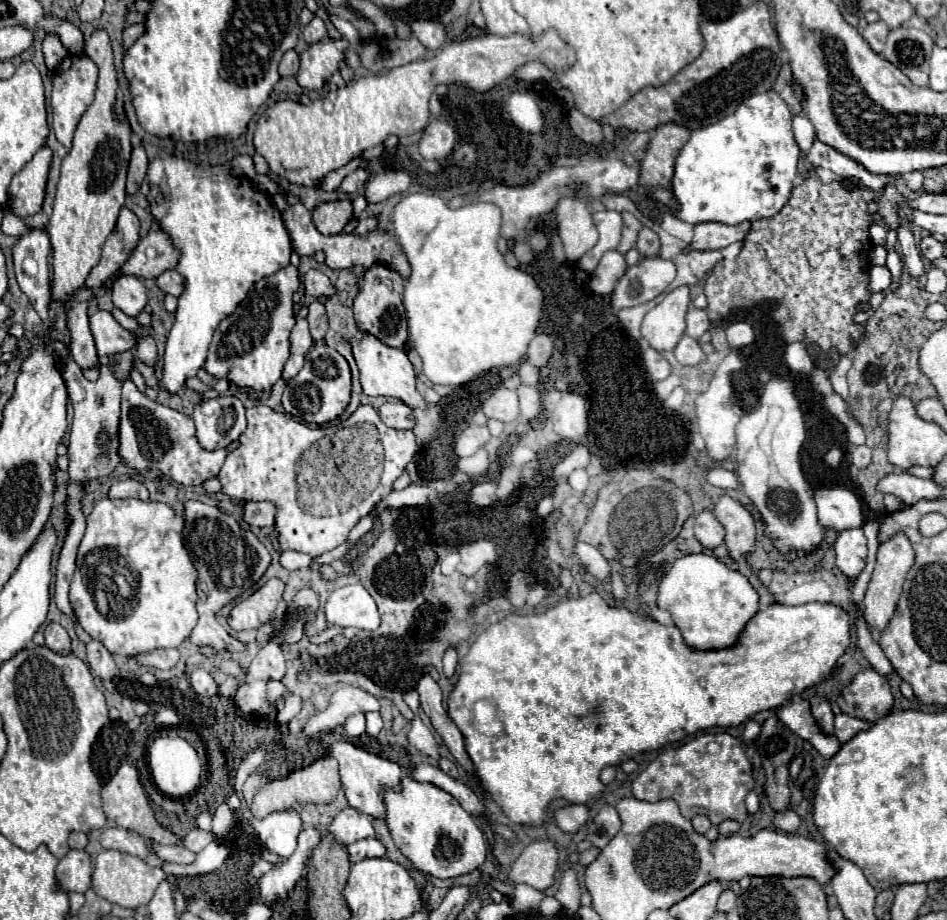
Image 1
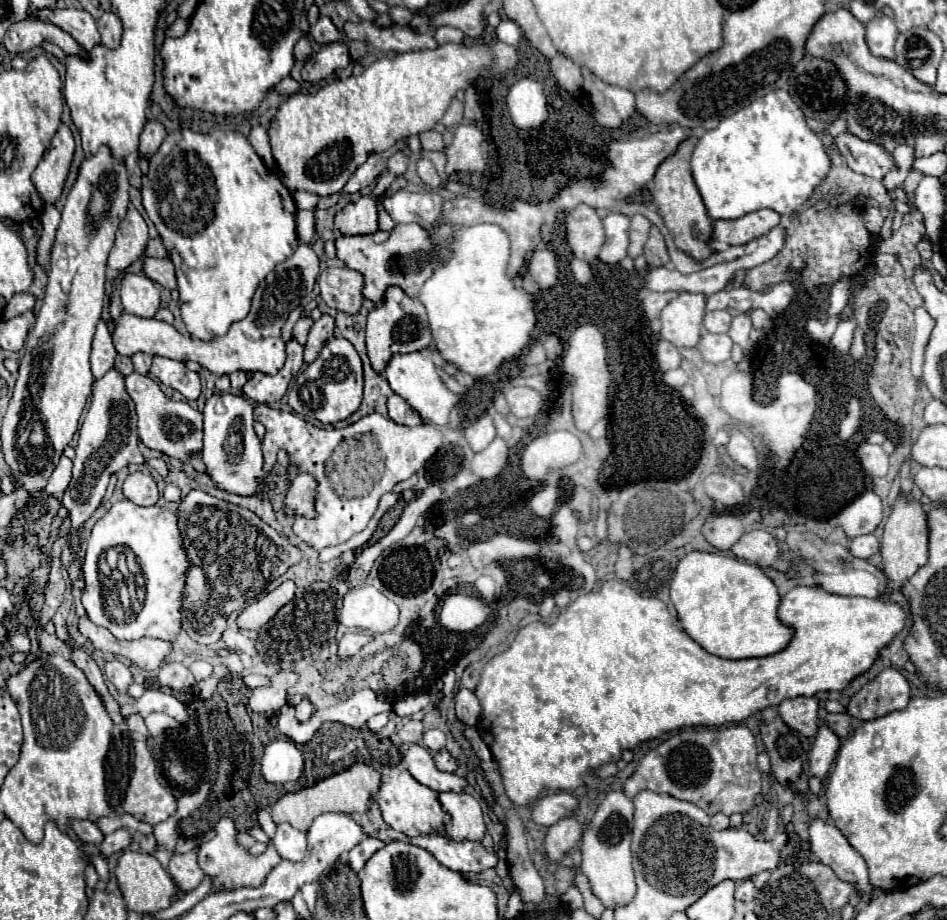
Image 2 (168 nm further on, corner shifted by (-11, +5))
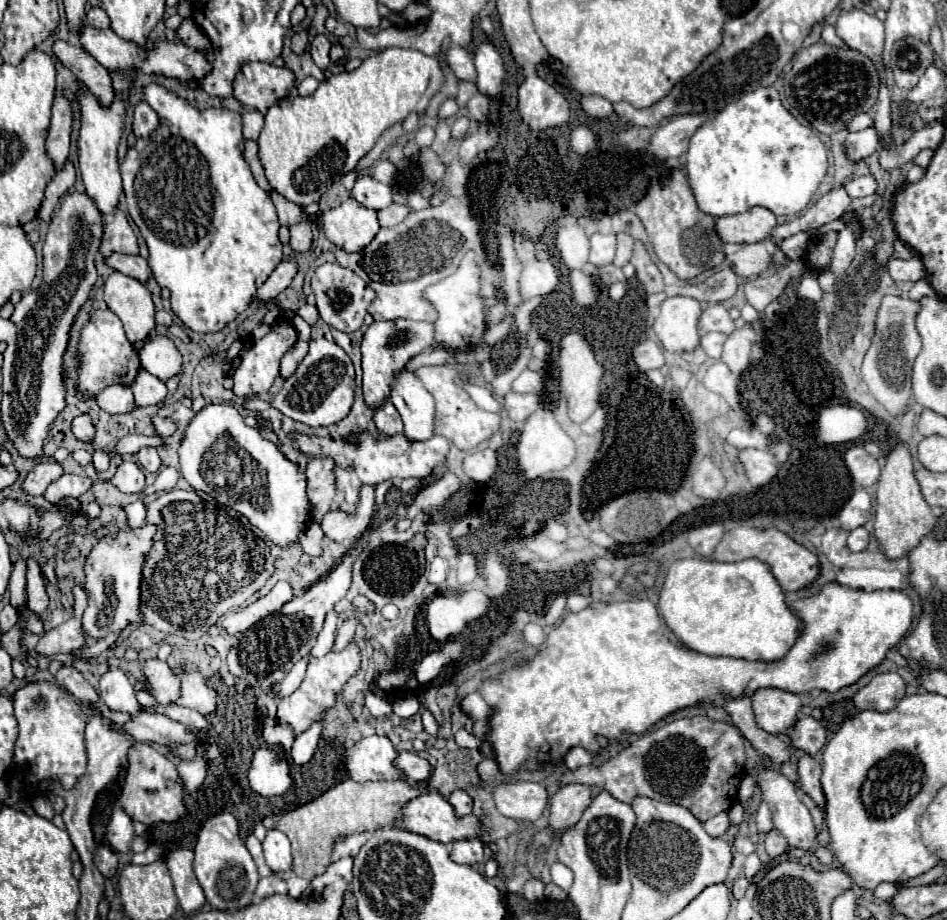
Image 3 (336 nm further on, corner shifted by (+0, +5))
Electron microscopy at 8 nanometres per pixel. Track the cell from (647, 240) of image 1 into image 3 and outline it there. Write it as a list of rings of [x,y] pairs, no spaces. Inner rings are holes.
[[[640,240],[634,244],[632,264],[634,264],[634,268],[636,268],[638,280],[644,284],[646,290],[650,290],[650,292],[660,292],[660,290],[664,288],[664,284],[662,284],[662,274],[660,274],[660,270],[656,268],[656,264],[652,262],[650,254],[646,252],[646,248],[644,248],[644,244],[642,244]]]

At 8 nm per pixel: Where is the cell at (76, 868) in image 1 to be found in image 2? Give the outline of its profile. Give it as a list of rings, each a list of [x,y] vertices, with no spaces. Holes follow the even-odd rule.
[[[119,828],[119,830],[111,832],[109,836],[105,836],[103,844],[99,844],[99,846],[95,846],[95,844],[85,844],[81,850],[83,850],[85,854],[101,852],[101,854],[105,854],[105,856],[111,856],[111,854],[117,854],[117,852],[127,850],[129,844],[131,844],[131,834],[129,834],[129,830]]]

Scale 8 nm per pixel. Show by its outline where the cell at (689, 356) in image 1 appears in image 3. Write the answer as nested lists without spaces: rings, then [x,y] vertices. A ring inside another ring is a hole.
[[[702,332],[700,346],[706,350],[706,354],[708,354],[710,358],[720,358],[720,354],[722,354],[722,334]]]

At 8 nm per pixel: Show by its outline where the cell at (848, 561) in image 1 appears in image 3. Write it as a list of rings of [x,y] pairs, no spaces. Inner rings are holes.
[[[856,528],[856,530],[852,530],[852,532],[848,534],[848,548],[850,548],[852,552],[862,552],[862,550],[866,550],[868,540],[870,540],[868,530],[866,530],[866,528]]]

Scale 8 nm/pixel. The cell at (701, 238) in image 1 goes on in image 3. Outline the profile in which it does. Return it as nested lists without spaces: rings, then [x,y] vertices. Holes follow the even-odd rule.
[[[752,208],[742,214],[716,218],[716,234],[722,242],[760,242],[770,236],[770,230],[776,226],[776,216],[766,208]]]

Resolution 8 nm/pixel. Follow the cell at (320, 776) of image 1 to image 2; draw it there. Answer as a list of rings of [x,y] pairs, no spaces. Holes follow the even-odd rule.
[[[363,762],[353,764],[349,770],[339,772],[331,778],[321,780],[319,784],[311,786],[311,788],[303,788],[295,794],[285,794],[277,800],[277,804],[271,806],[271,816],[277,824],[281,822],[289,822],[293,828],[307,832],[311,828],[311,822],[325,812],[341,812],[341,814],[365,814],[369,812],[369,806],[375,802],[375,794],[379,790],[379,782],[381,782],[381,774],[373,768],[367,766]]]

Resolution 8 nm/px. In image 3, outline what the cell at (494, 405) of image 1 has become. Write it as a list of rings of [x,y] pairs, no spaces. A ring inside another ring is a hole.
[[[508,392],[504,396],[504,410],[514,422],[524,422],[540,404],[540,398],[536,394],[518,394]]]

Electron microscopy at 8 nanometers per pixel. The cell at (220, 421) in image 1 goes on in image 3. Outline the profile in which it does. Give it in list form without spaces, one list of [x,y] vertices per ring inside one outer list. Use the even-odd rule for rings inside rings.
[[[206,404],[188,424],[178,454],[180,470],[194,490],[202,490],[220,504],[238,510],[264,530],[274,544],[294,544],[298,532],[306,528],[308,500],[304,472],[286,460],[278,446],[262,438],[256,428],[248,428],[232,404]],[[228,454],[236,454],[234,460],[228,460]],[[220,466],[226,466],[224,472]]]

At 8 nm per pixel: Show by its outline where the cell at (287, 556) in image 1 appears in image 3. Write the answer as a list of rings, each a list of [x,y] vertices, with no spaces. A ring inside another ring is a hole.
[[[364,486],[364,490],[360,490],[356,514],[352,518],[348,518],[348,514],[340,514],[340,510],[330,510],[322,518],[320,526],[324,536],[334,542],[356,542],[370,524],[372,512],[374,512],[374,488]]]

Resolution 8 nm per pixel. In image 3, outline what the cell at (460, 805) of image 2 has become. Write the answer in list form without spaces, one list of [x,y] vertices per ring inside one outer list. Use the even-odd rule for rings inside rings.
[[[454,790],[448,796],[448,802],[452,804],[452,808],[454,808],[454,812],[456,812],[458,818],[468,816],[472,812],[472,798],[464,790]]]

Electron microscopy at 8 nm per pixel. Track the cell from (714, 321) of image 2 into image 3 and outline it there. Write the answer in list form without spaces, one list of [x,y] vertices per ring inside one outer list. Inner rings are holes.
[[[712,304],[708,306],[698,322],[698,328],[702,332],[724,332],[730,334],[734,332],[734,322],[728,316],[728,310],[722,304]]]

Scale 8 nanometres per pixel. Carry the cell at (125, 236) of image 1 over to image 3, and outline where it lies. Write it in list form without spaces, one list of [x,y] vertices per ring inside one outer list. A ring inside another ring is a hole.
[[[116,210],[114,218],[104,228],[104,238],[100,246],[100,256],[110,256],[114,252],[120,254],[138,254],[138,242],[132,226],[126,220],[122,210]]]

